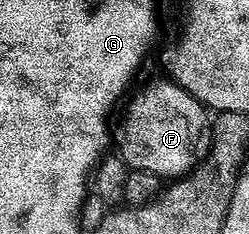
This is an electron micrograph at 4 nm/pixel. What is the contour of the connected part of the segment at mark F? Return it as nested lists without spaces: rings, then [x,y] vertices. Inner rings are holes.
[[[171,79],[148,81],[128,101],[128,118],[120,129],[118,156],[129,170],[150,171],[161,179],[175,179],[188,173],[207,153],[212,142],[210,113]]]

